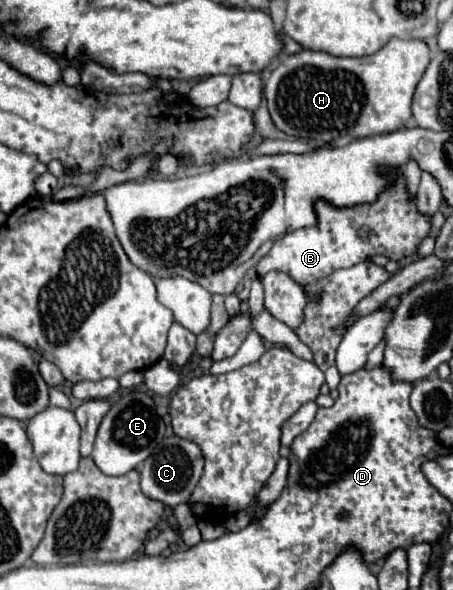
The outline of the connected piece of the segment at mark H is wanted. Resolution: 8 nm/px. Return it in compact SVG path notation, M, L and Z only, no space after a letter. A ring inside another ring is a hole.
M390 39L378 53L358 59L334 57L324 51L302 49L296 55L286 55L280 59L280 65L270 73L264 85L264 97L268 101L268 111L276 129L304 141L316 141L322 145L340 135L386 135L400 129L412 117L414 89L422 79L428 63L430 49L422 39Z

